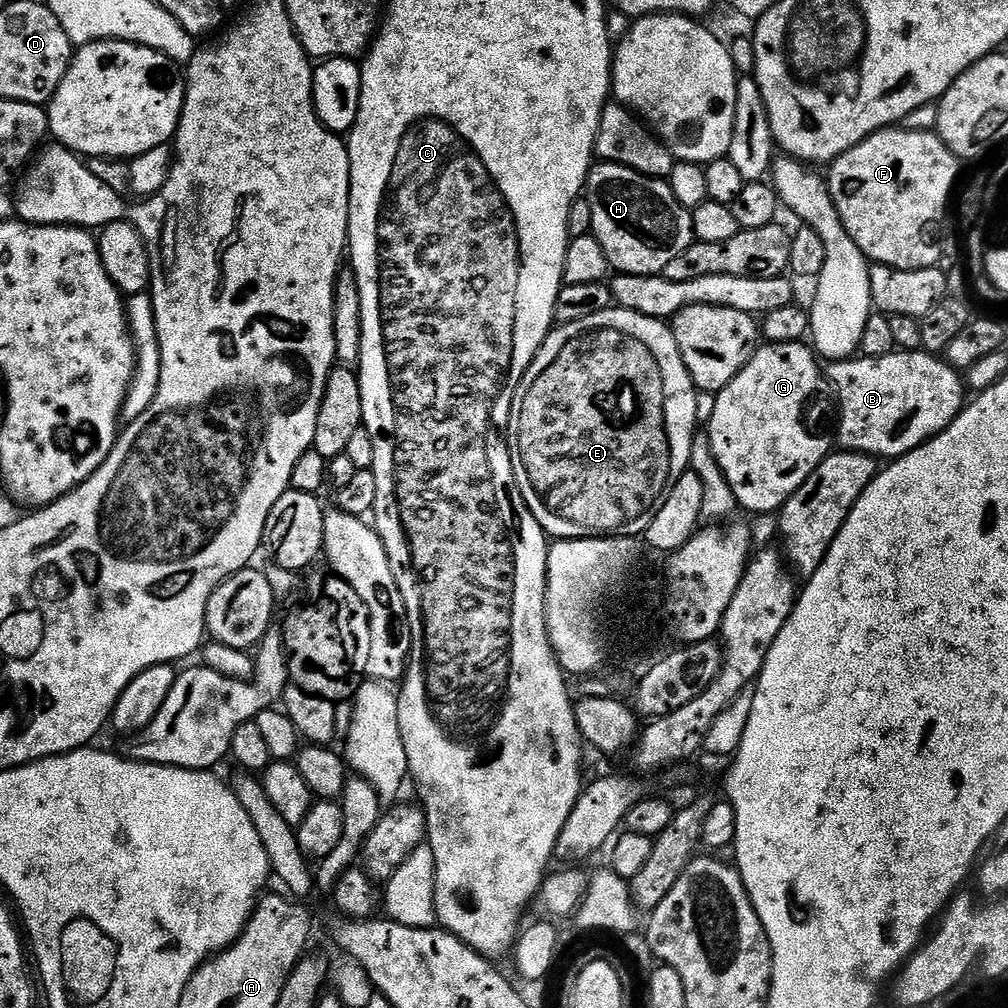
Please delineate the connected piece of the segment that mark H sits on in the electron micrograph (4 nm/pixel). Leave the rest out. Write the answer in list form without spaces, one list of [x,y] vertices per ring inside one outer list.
[[[597,163],[588,174],[586,199],[590,202],[592,214],[591,235],[598,238],[602,250],[606,250],[609,269],[626,275],[658,276],[666,266],[674,262],[696,240],[692,213],[674,198],[674,190],[667,179],[644,176],[633,168],[621,164]]]

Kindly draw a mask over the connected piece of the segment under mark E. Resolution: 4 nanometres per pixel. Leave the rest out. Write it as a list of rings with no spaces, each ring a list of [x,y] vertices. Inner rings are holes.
[[[613,306],[590,318],[553,327],[546,339],[541,342],[536,357],[530,362],[518,386],[508,419],[508,448],[512,452],[512,465],[518,490],[522,490],[526,506],[538,523],[544,527],[545,533],[556,540],[586,540],[617,536],[636,538],[647,533],[650,522],[654,522],[658,510],[666,506],[666,498],[670,498],[670,490],[674,490],[678,478],[682,478],[682,474],[689,471],[692,462],[692,442],[698,432],[696,396],[698,397],[698,389],[692,382],[688,367],[684,364],[678,342],[672,337],[671,327],[663,319],[644,316],[621,306]]]

